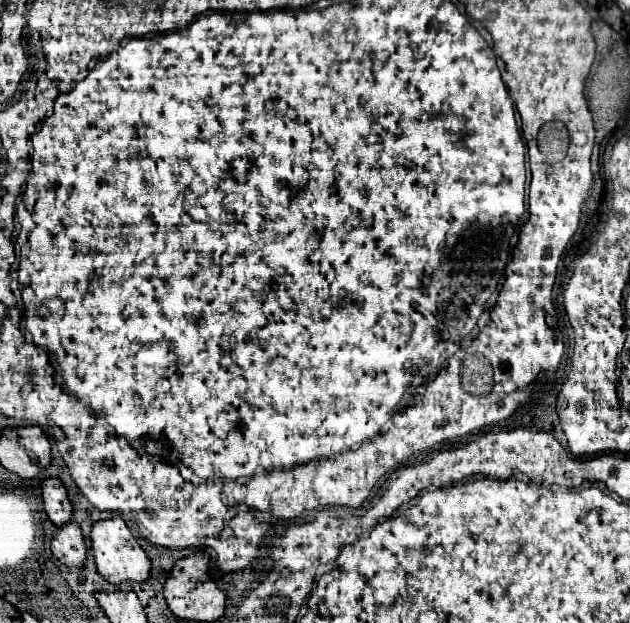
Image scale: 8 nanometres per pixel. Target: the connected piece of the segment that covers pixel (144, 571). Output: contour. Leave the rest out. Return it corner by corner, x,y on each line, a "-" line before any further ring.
120,517
96,521
92,525
92,531
90,531
90,541
92,541
90,549
92,549
96,569
108,583
122,585
124,581
136,581
136,583
148,581
150,559
146,557
144,549
138,545
138,541
134,539
134,535
130,533
130,529
126,527
126,523

